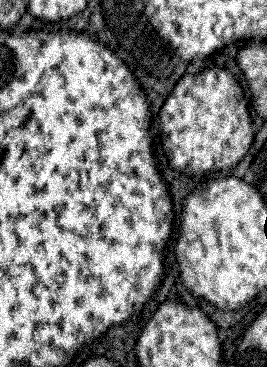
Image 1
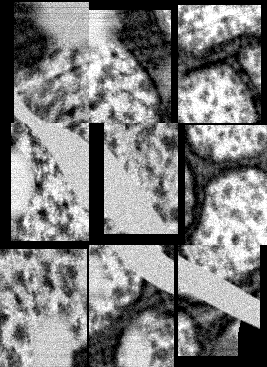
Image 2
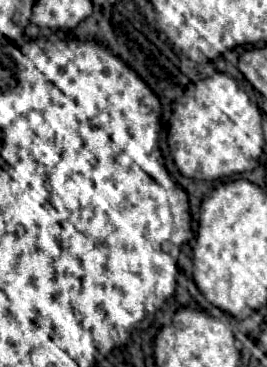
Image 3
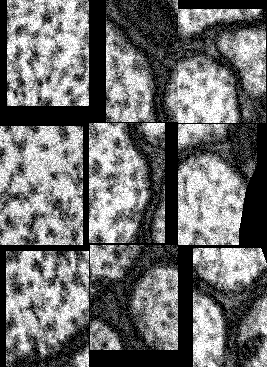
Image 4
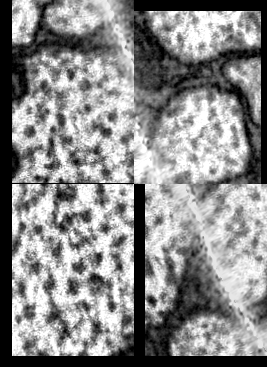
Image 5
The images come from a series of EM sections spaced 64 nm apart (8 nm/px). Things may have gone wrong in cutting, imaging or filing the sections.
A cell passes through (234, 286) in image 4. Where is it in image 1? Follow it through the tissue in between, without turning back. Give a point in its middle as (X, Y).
(225, 255)

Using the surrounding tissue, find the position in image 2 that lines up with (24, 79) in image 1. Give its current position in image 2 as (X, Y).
(57, 57)

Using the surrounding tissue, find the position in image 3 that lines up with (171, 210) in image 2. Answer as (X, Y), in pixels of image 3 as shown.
(161, 242)

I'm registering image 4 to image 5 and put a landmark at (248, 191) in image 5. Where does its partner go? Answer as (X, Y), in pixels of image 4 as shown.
(208, 179)

